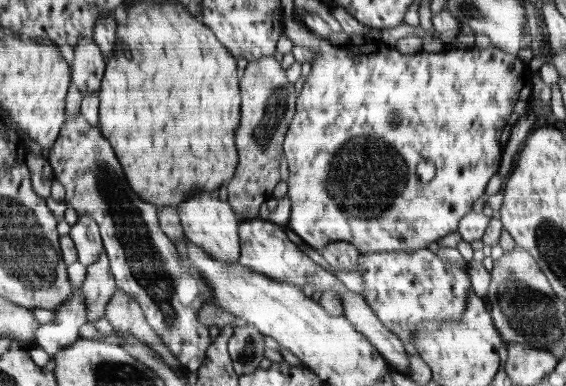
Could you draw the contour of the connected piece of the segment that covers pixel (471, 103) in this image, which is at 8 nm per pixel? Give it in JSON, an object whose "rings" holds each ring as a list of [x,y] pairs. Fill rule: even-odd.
{"rings":[[[285,18],[284,21],[284,33],[289,36],[291,41],[293,42],[295,48],[307,49],[312,51],[319,51],[320,55],[315,57],[309,75],[307,75],[307,79],[303,84],[302,91],[299,92],[299,97],[297,98],[297,114],[296,119],[293,119],[293,124],[291,129],[288,131],[287,137],[285,137],[285,157],[288,162],[289,169],[289,181],[288,181],[288,196],[292,203],[292,210],[290,213],[290,218],[288,221],[289,227],[297,234],[305,243],[305,247],[310,249],[314,254],[318,250],[323,249],[323,247],[328,246],[329,244],[335,242],[347,242],[351,245],[354,245],[360,252],[371,253],[371,252],[412,252],[415,250],[420,250],[428,246],[434,246],[434,243],[437,242],[441,237],[445,237],[445,235],[449,235],[449,233],[457,232],[458,226],[460,225],[460,219],[463,218],[463,213],[471,212],[471,205],[475,203],[475,199],[479,199],[479,197],[483,197],[483,193],[485,193],[485,187],[487,187],[487,183],[489,183],[489,179],[493,177],[493,173],[499,169],[499,165],[501,165],[501,160],[503,159],[503,151],[505,151],[505,147],[507,147],[507,141],[509,141],[509,137],[511,137],[511,131],[519,121],[521,116],[527,115],[529,111],[529,103],[533,100],[532,91],[533,91],[533,83],[531,82],[531,78],[534,75],[534,66],[535,63],[525,63],[523,59],[519,59],[518,55],[512,55],[512,53],[506,53],[502,51],[502,49],[498,49],[497,47],[487,47],[487,49],[478,49],[476,47],[471,49],[454,49],[448,50],[439,53],[433,53],[433,51],[424,51],[420,50],[413,54],[405,54],[404,52],[396,51],[394,47],[386,46],[385,44],[379,43],[368,43],[362,45],[354,45],[349,43],[346,46],[333,47],[333,45],[329,45],[329,41],[318,37],[317,35],[310,32],[303,23],[300,22],[299,19],[291,19]],[[423,159],[429,159],[429,161],[433,161],[435,164],[436,173],[435,176],[428,183],[423,183],[423,181],[419,180],[417,176],[417,165],[419,165],[419,161],[423,161]]]}

